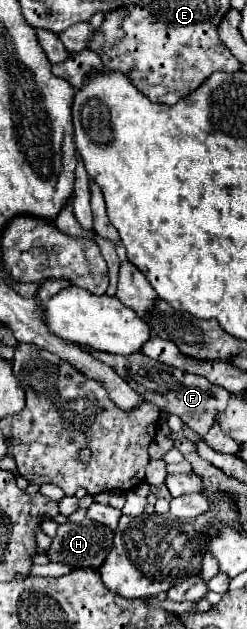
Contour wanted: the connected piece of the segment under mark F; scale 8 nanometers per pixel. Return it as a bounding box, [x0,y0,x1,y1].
[90,352,230,438]

